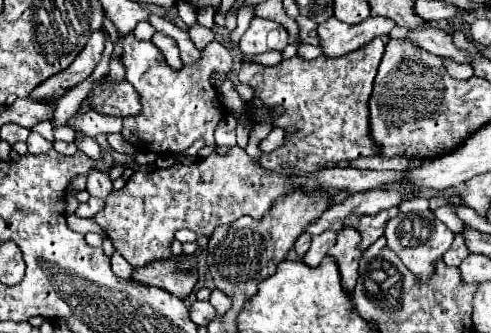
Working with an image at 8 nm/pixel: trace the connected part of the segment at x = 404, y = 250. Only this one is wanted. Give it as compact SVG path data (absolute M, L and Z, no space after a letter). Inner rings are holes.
M419 211L419 213L399 213L395 215L387 227L385 227L387 245L391 251L397 253L397 257L405 263L409 271L413 271L421 281L427 281L433 275L433 263L435 259L443 257L443 253L449 249L453 241L453 233L447 229L445 223L441 223L433 211Z

